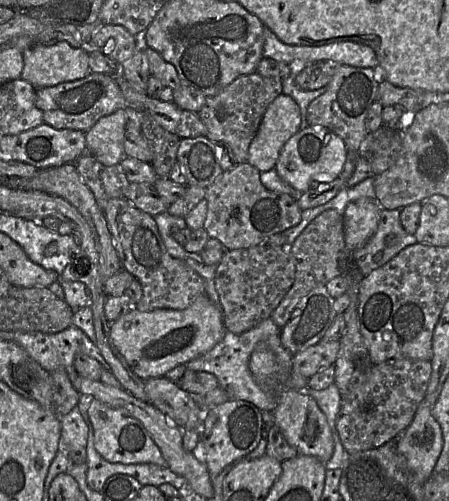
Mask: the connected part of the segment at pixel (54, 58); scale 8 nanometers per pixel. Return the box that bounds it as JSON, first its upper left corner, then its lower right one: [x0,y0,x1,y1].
[21,41,92,89]

